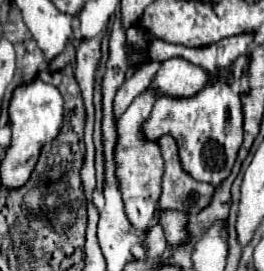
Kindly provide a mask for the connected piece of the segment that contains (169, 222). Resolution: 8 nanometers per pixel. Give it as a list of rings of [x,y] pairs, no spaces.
[[[167,210],[167,212],[161,214],[161,224],[165,228],[167,242],[173,250],[189,242],[189,238],[191,238],[191,234],[189,234],[189,216],[185,212]]]

